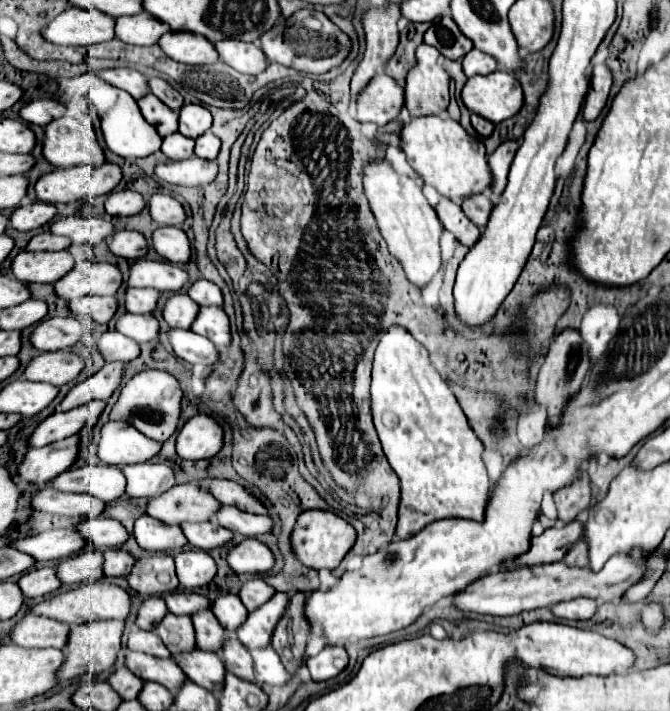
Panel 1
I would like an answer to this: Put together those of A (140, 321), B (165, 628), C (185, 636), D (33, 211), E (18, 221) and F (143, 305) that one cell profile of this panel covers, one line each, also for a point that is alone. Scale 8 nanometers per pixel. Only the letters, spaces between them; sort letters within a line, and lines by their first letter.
A
B C
D E
F

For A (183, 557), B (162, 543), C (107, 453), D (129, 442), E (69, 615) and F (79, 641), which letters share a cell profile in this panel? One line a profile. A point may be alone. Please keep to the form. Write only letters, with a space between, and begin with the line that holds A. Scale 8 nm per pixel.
A
B
C D
E
F

